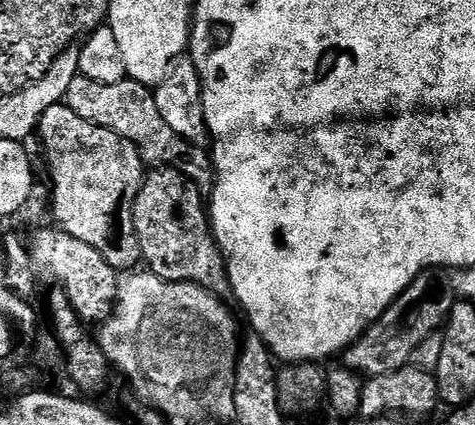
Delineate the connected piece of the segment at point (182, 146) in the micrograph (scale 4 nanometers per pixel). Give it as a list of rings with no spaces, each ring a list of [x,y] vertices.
[[[77,77],[71,80],[71,88],[67,88],[64,105],[75,112],[75,116],[83,116],[91,124],[108,126],[119,136],[123,136],[141,151],[142,159],[153,168],[173,168],[180,170],[186,176],[197,176],[201,169],[206,169],[207,154],[194,143],[181,138],[159,116],[157,99],[150,87],[132,80],[119,84],[99,84],[99,80],[87,80]]]

